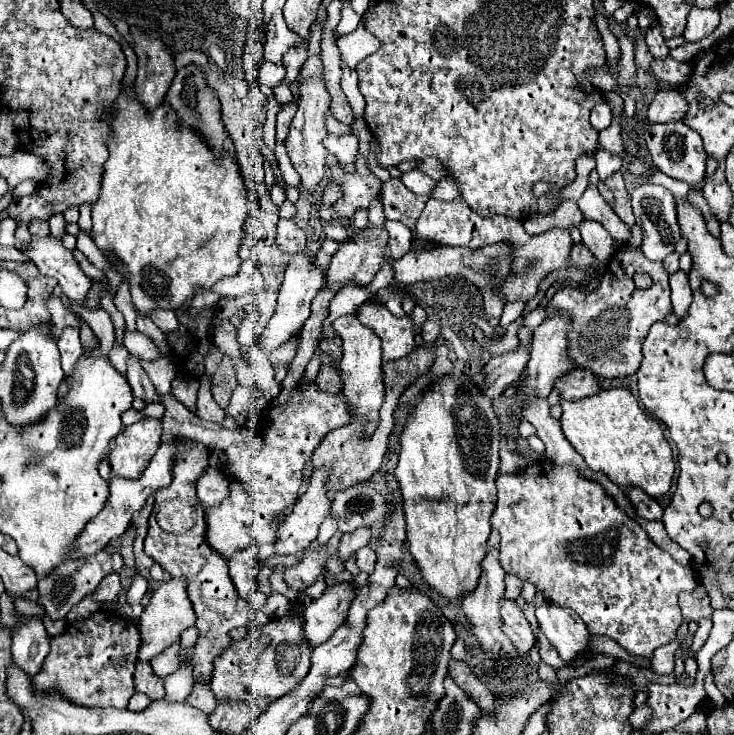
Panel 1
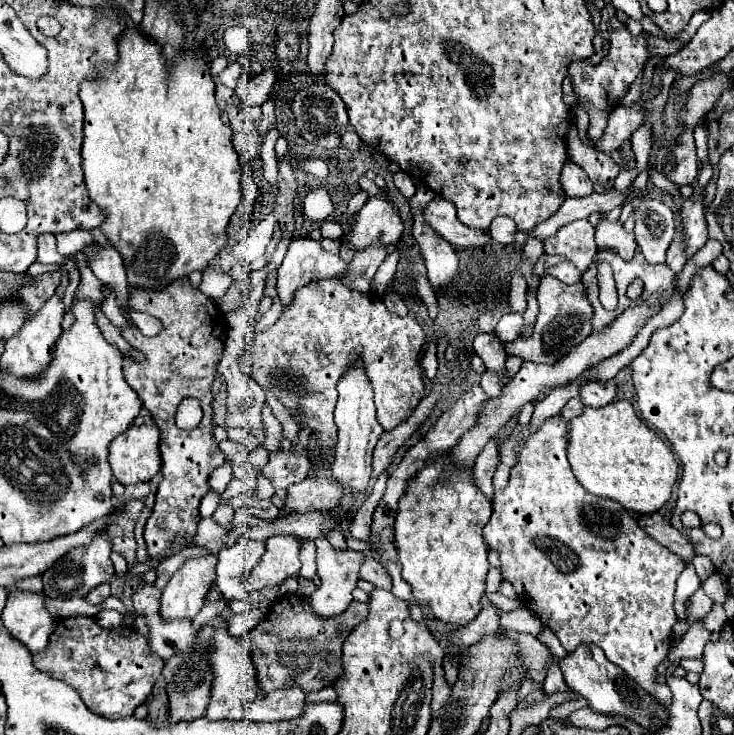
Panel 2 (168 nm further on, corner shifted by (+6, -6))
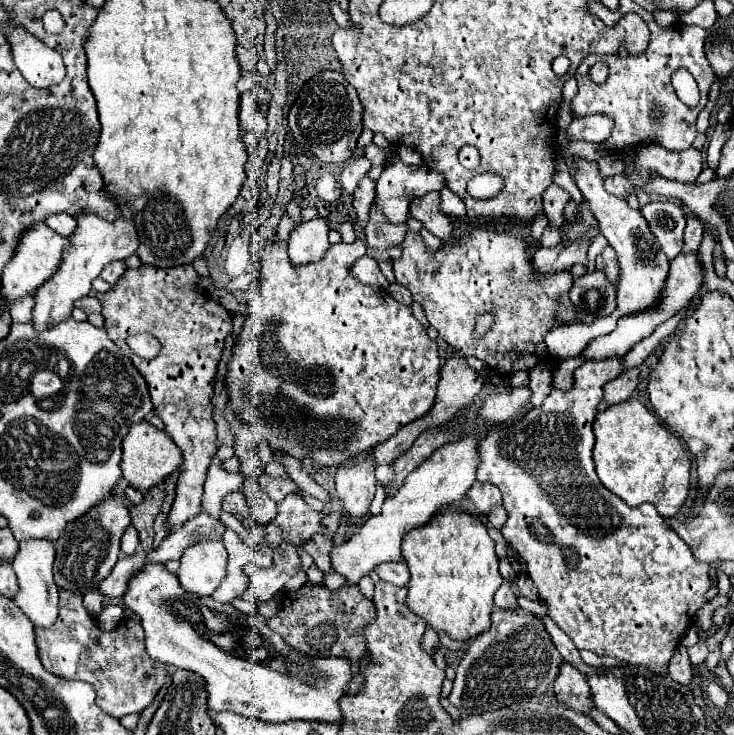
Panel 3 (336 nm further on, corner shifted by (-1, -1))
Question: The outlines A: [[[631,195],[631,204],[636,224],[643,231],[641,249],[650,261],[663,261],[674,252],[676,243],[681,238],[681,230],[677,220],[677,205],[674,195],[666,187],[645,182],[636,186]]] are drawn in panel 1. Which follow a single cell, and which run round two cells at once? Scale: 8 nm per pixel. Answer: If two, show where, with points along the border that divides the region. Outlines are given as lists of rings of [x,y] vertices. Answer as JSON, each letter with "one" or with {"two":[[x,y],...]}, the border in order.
{"A":"one"}

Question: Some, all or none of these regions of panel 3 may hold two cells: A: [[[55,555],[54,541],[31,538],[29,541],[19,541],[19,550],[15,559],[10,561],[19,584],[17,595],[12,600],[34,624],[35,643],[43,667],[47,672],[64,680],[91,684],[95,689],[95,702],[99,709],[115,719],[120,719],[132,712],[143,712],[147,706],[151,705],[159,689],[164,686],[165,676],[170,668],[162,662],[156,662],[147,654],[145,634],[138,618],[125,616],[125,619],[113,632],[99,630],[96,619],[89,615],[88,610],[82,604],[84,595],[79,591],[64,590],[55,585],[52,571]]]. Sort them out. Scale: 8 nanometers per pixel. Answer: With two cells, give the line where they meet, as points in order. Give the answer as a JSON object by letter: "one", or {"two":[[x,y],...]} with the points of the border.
{"A":{"two":[[60,589],[58,591],[56,618],[46,627],[35,627]]}}

